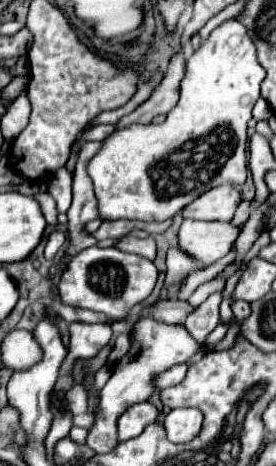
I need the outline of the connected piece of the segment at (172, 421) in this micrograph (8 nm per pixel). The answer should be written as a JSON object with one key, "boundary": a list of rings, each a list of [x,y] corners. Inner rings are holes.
{"boundary":[[[173,409],[165,415],[165,431],[171,443],[187,443],[201,431],[203,413],[199,409]]]}

